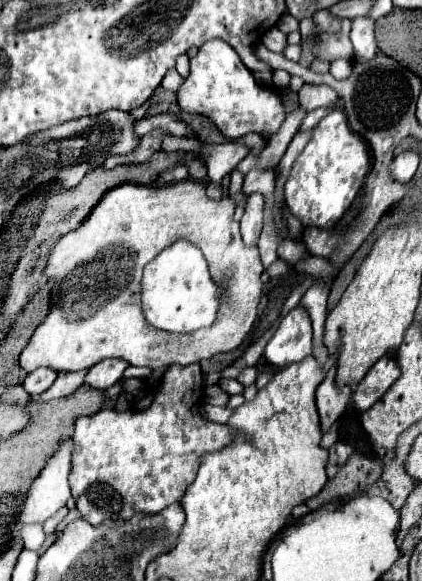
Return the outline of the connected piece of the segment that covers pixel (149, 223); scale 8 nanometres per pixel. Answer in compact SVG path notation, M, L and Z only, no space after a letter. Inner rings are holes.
M252 168L244 177L242 192L248 196L252 192L262 192L266 198L266 224L264 232L260 236L258 248L244 246L242 236L240 236L240 224L234 222L234 200L224 198L224 200L210 200L206 196L206 184L204 182L178 182L172 186L118 186L114 190L108 190L102 200L94 206L90 212L90 218L82 222L80 228L64 234L56 246L48 254L48 262L44 272L64 272L64 278L58 280L52 288L50 296L50 312L42 320L42 324L34 330L30 342L20 354L20 366L26 372L32 372L40 366L50 366L58 372L74 372L74 370L88 370L96 362L104 358L122 358L130 366L148 366L148 368L164 368L164 366L188 366L206 358L212 358L222 352L236 350L246 338L248 332L252 330L252 324L258 314L258 302L262 296L260 288L260 272L268 268L274 260L278 260L276 254L276 242L278 242L278 232L274 228L274 216L272 216L272 206L274 206L274 170L262 170L262 168ZM188 238L194 242L202 254L208 258L210 274L218 284L226 286L228 294L220 294L220 310L218 318L212 326L202 328L198 332L190 334L170 334L162 330L154 330L144 318L142 318L142 306L140 306L140 278L144 266L160 254L166 246L172 242Z

